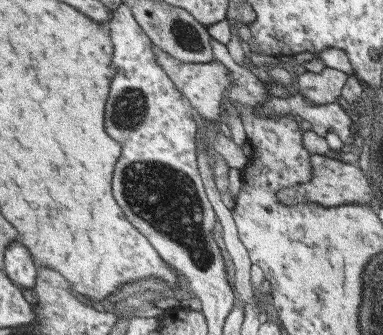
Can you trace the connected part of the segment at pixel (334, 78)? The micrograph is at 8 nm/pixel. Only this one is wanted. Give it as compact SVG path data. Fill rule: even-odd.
M324 67L320 74L305 71L297 77L297 85L299 85L297 95L301 95L313 105L328 103L340 95L347 77L345 73L329 67Z

